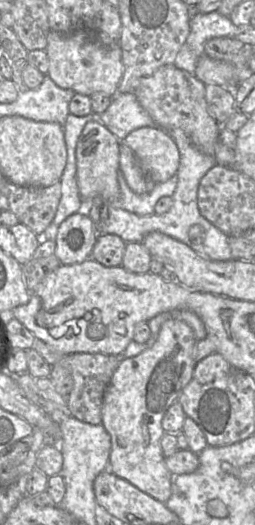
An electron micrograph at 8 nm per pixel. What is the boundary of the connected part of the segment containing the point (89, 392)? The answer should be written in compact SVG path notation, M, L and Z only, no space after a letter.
M36 337L32 348L44 358L51 368L54 364L60 364L71 372L73 388L66 398L67 412L79 421L91 425L101 424L101 409L104 393L122 357L99 353L74 353L62 355Z

